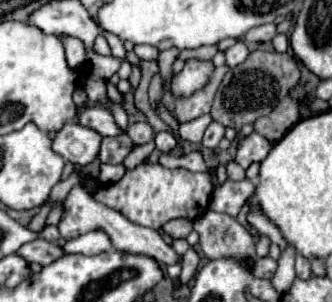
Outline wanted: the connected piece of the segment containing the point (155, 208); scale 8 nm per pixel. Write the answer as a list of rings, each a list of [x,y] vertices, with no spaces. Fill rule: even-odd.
[[[144,162],[134,170],[128,170],[120,182],[100,188],[94,198],[118,212],[122,212],[130,222],[140,226],[150,226],[160,230],[172,218],[194,220],[208,210],[212,194],[212,174],[210,172],[190,172],[186,168],[164,168],[160,164]]]

